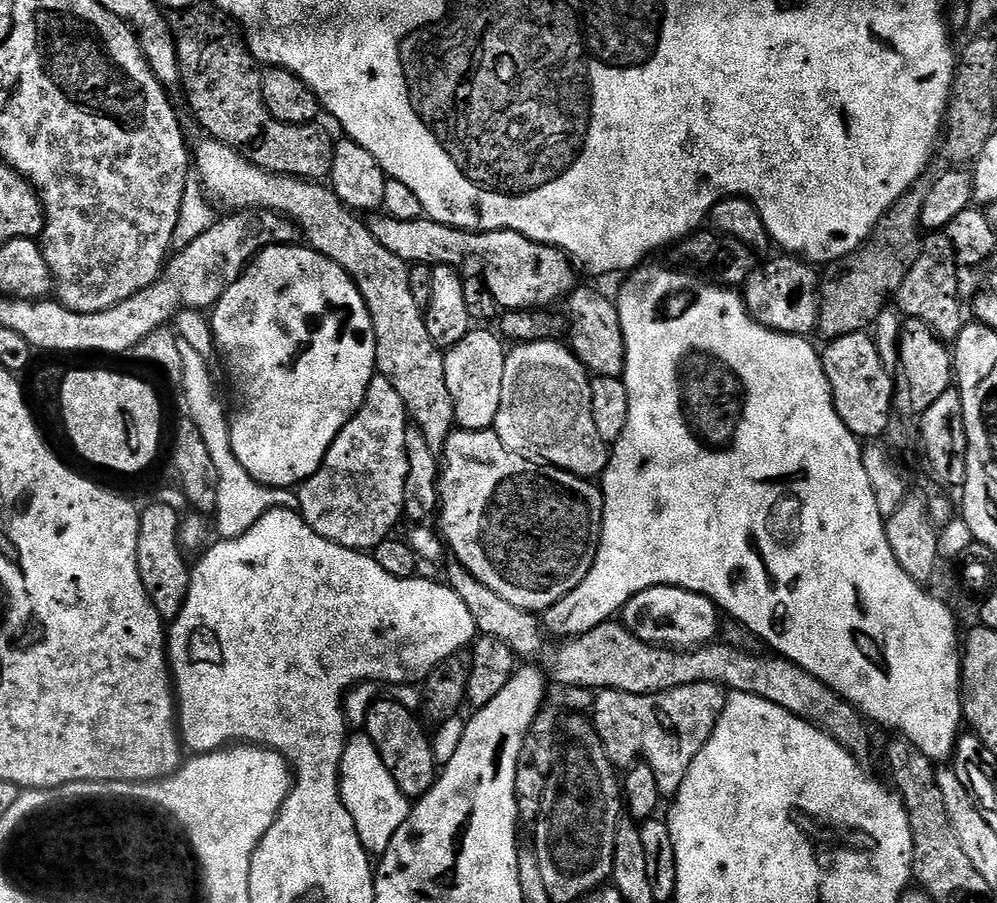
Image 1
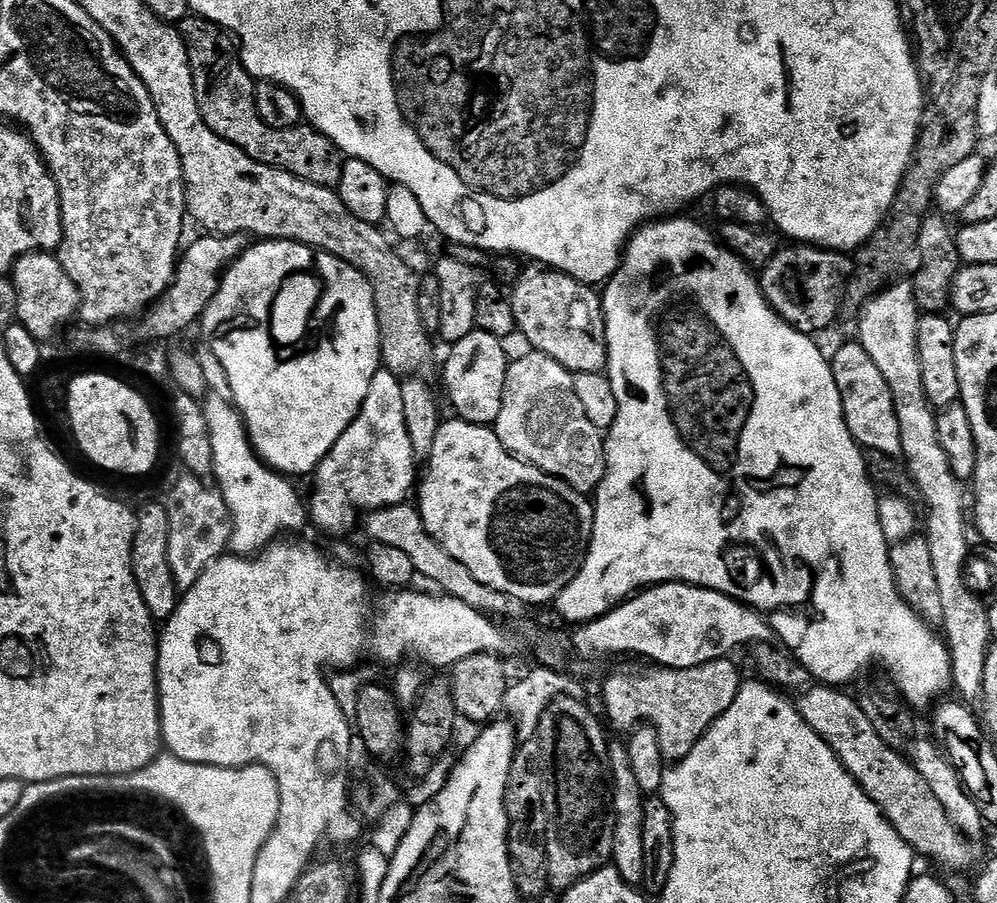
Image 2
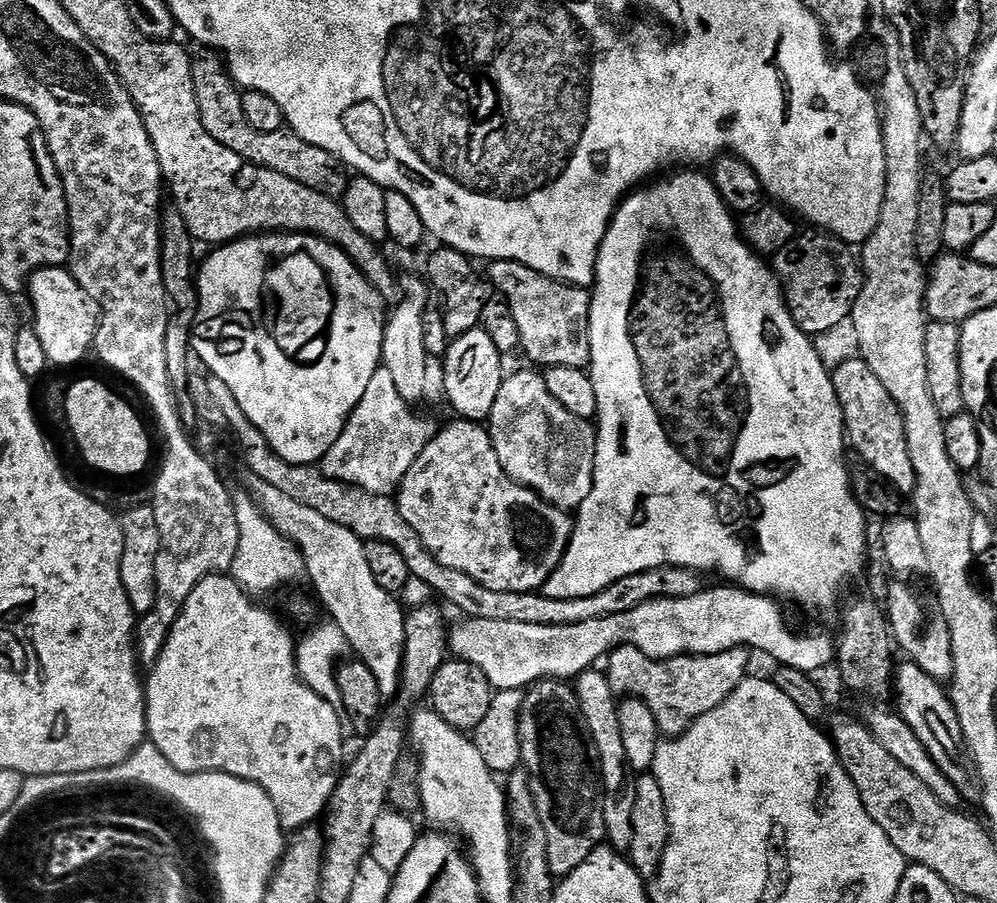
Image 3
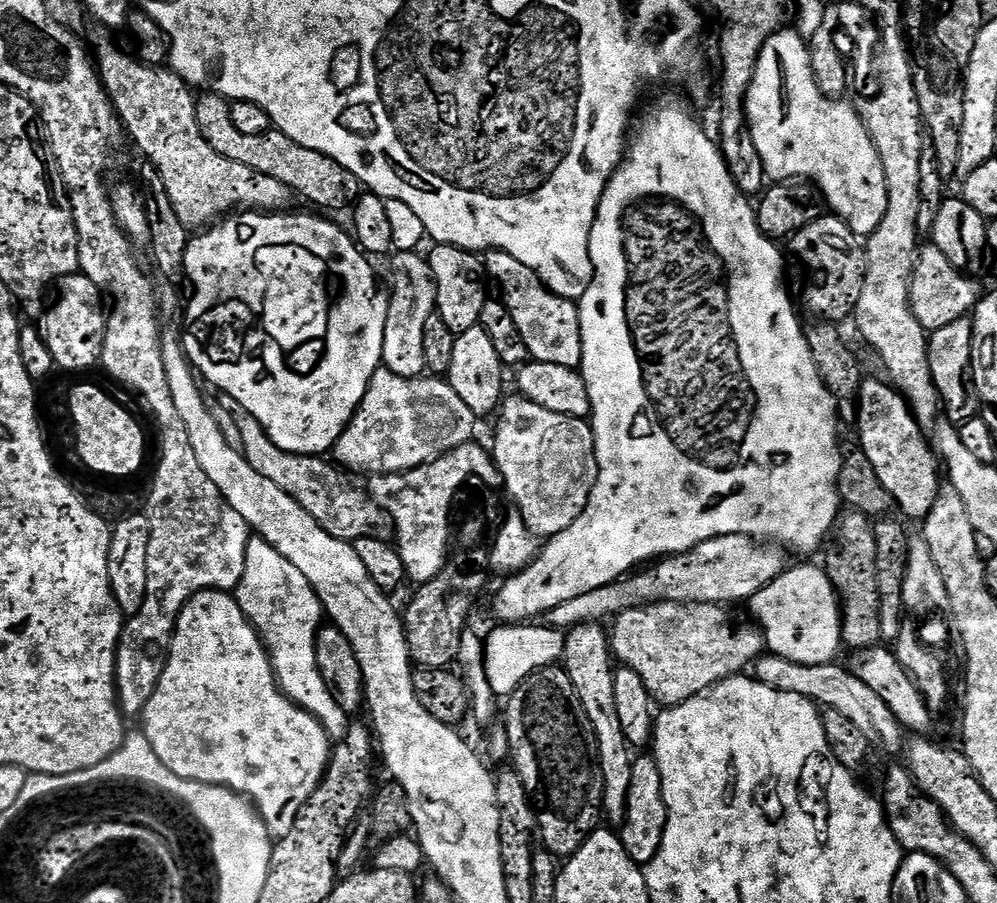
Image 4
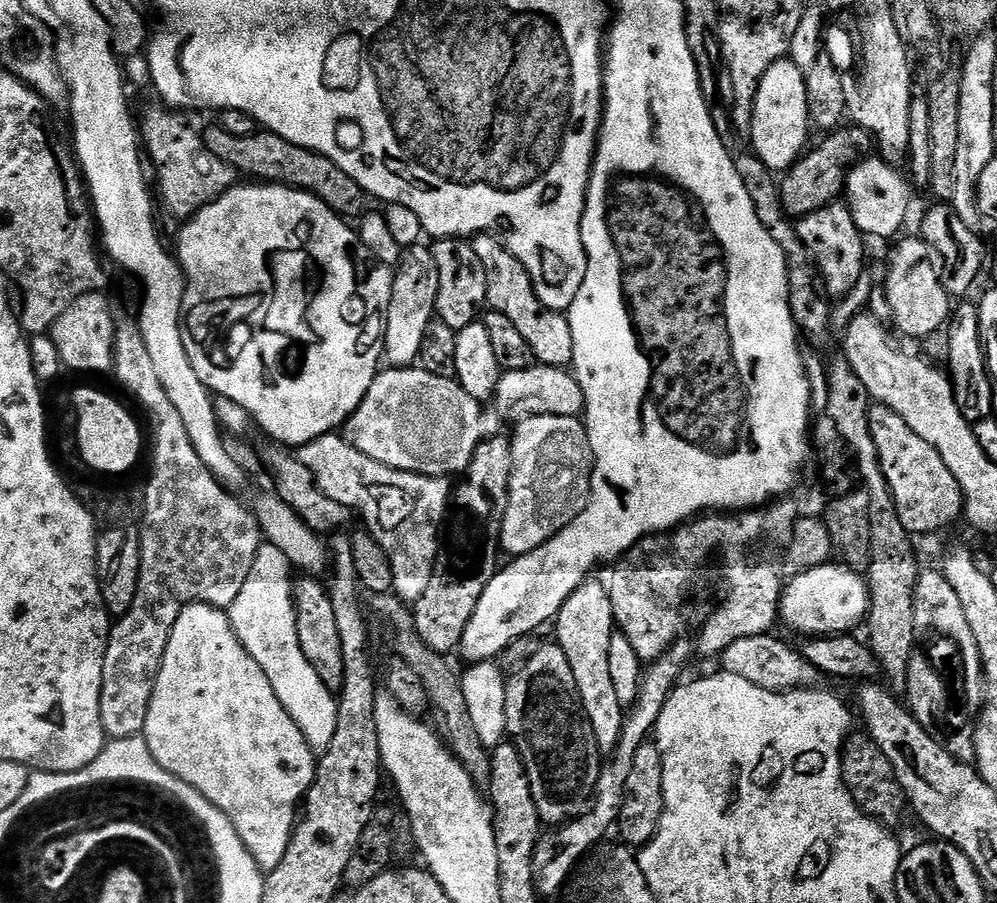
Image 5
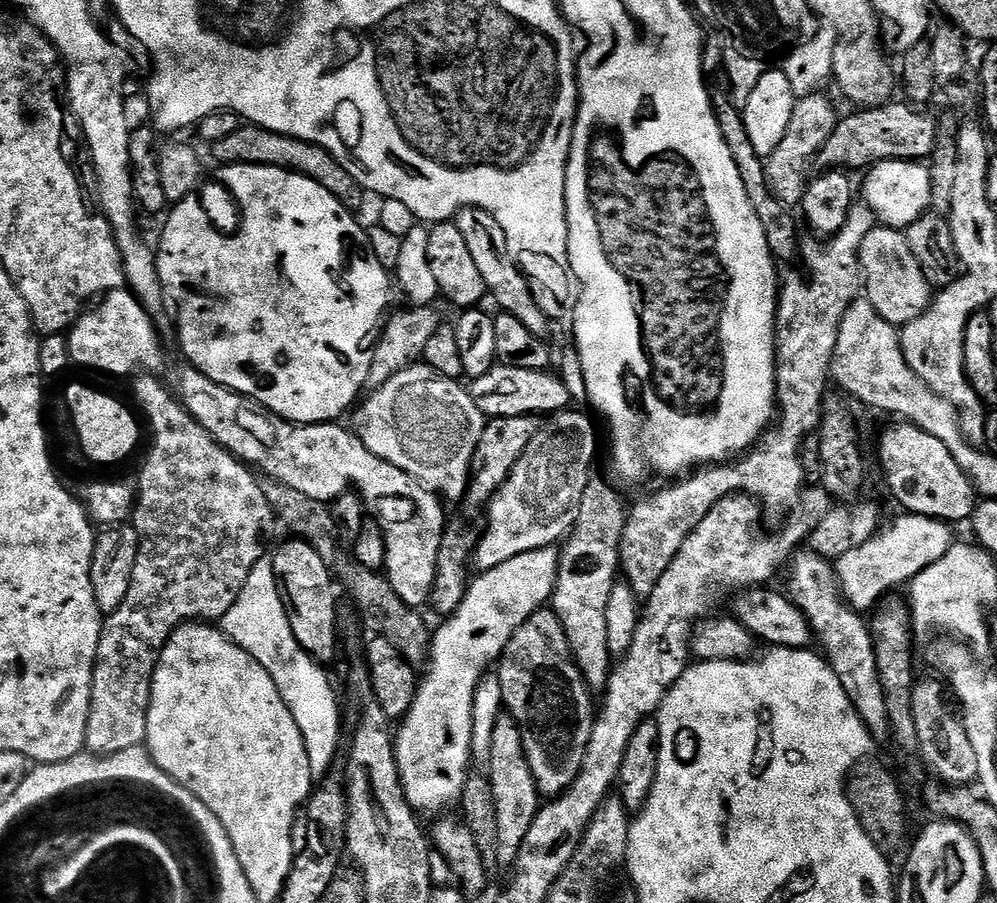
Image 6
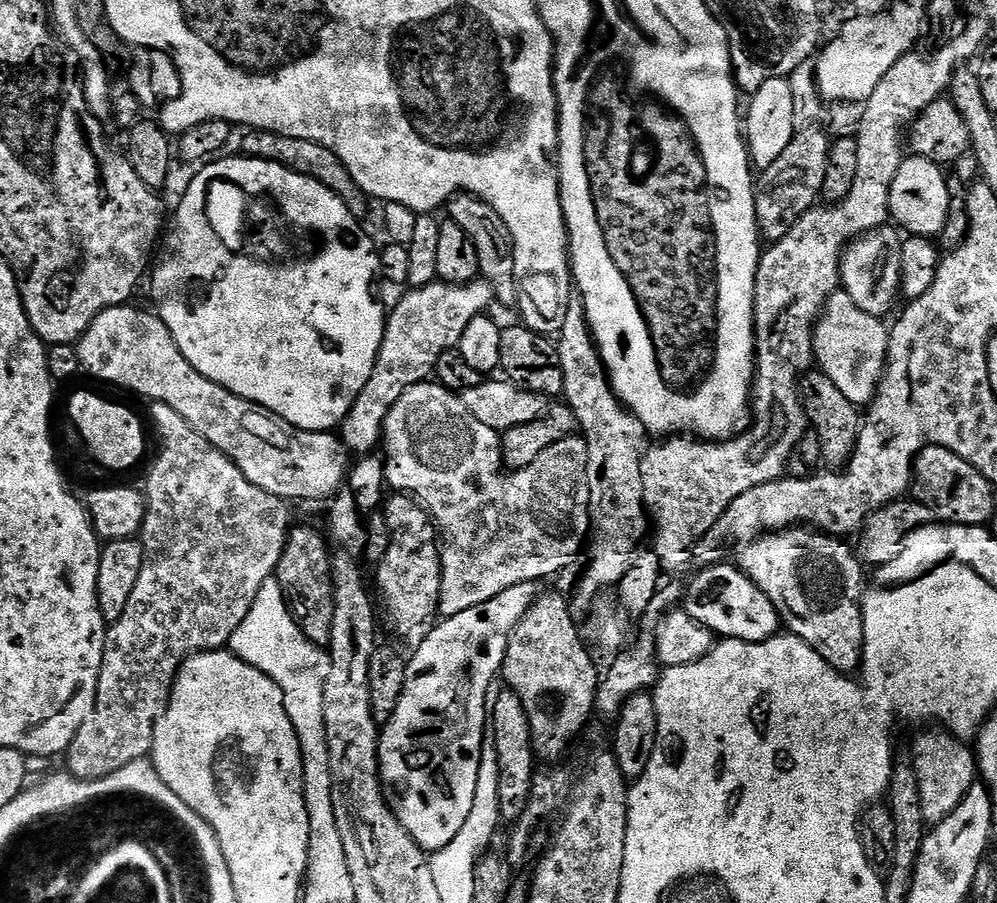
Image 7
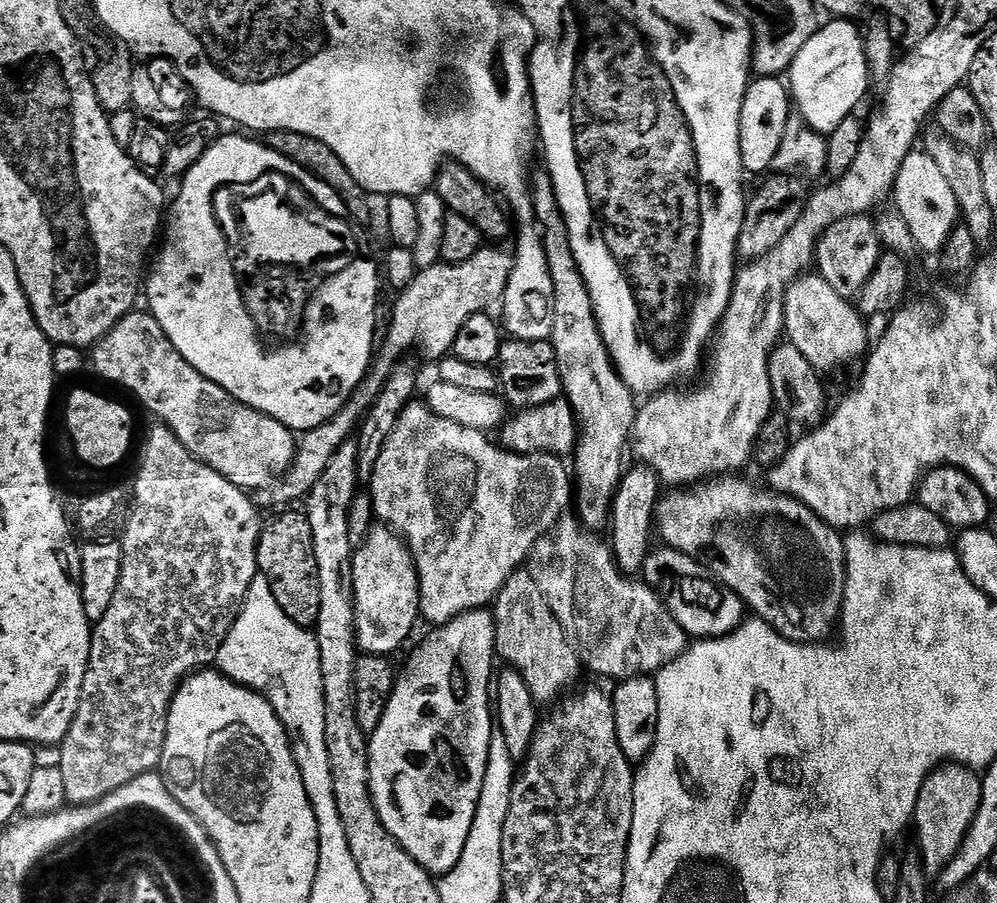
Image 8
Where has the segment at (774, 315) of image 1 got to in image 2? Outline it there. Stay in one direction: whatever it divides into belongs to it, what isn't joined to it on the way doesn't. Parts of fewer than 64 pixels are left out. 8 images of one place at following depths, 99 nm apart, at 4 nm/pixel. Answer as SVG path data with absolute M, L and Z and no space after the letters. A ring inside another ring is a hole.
M796 242L788 247L792 248L781 247L759 273L760 289L766 302L799 332L812 333L835 325L840 312L840 296L842 300L846 292L845 257L811 244Z

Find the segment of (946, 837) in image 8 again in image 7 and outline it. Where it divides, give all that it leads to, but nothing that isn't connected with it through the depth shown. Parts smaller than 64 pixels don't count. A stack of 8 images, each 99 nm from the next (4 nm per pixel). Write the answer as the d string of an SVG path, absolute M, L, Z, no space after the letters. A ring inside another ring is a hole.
M947 730L924 732L916 740L916 760L914 767L918 786L922 794L922 814L929 825L942 823L954 809L966 798L966 794L977 783L978 769L973 749L968 748L963 739Z

